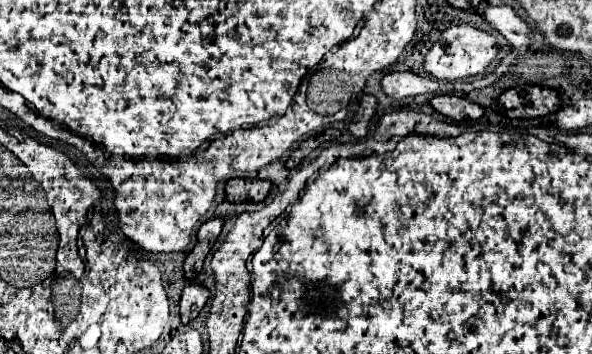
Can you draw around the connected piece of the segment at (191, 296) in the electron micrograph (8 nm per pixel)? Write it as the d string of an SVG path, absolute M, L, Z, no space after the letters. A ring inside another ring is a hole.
M187 284L181 300L179 300L179 314L181 314L181 322L189 324L191 320L197 318L197 314L201 312L201 308L205 306L209 298L209 290L201 284Z

